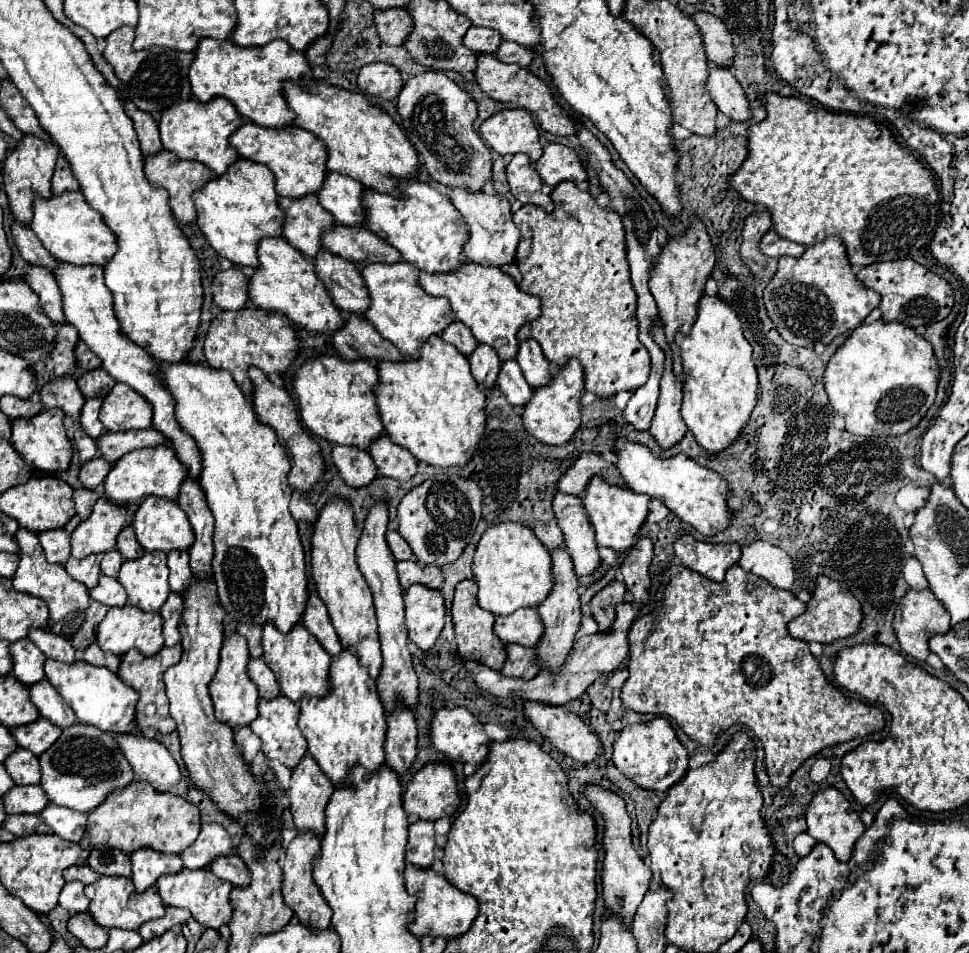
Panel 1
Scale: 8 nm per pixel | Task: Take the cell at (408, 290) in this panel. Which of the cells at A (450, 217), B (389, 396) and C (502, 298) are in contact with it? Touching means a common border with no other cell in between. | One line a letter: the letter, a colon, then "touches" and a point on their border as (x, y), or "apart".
A: touches (413, 265)
B: touches (421, 346)
C: touches (436, 296)

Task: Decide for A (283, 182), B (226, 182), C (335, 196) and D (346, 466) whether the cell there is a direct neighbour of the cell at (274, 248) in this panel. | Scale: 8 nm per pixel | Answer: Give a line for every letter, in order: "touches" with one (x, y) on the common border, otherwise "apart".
A: apart
B: touches (259, 244)
C: apart
D: apart

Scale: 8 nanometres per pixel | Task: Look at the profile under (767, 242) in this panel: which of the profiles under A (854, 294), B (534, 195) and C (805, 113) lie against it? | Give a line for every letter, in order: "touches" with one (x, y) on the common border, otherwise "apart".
A: touches (792, 255)
B: apart
C: touches (789, 239)

